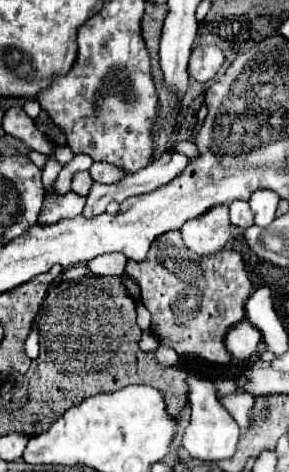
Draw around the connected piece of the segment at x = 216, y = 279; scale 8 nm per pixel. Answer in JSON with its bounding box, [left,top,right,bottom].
[125,231,253,363]

